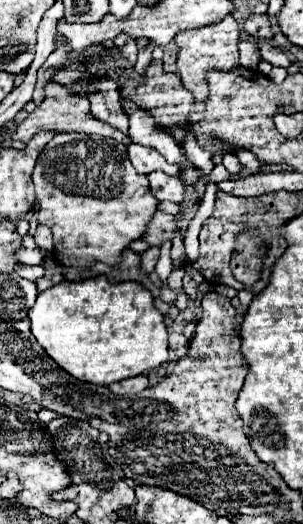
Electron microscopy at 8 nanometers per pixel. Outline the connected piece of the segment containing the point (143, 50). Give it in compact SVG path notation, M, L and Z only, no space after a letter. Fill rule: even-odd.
M140 38L140 40L136 40L136 44L138 44L138 62L134 64L134 70L138 74L144 74L146 68L148 68L148 64L150 64L150 60L152 60L154 42L148 42L146 38Z

